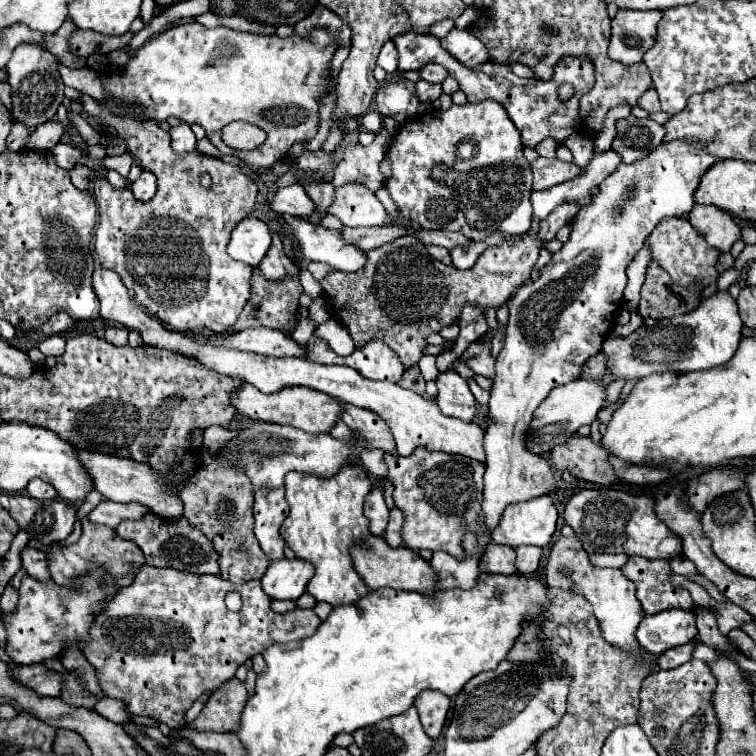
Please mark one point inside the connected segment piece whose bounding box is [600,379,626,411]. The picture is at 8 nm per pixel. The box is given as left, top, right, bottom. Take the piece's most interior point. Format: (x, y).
(614, 390)

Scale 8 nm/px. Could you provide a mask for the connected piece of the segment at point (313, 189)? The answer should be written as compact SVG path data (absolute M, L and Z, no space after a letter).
M311 181L305 185L305 191L317 203L317 211L327 213L329 205L333 201L333 195L335 195L335 187L325 181Z

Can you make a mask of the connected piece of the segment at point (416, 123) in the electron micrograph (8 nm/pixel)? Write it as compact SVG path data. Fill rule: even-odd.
M481 101L467 105L451 105L451 109L427 111L405 125L387 153L391 161L391 177L385 183L391 199L397 203L401 215L423 229L459 231L471 241L485 241L495 231L501 235L523 235L531 227L531 171L521 153L521 137L515 123L499 101Z

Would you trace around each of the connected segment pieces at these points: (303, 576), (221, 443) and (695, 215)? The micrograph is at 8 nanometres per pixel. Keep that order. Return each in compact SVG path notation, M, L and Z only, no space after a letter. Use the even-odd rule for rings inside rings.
M283 557L283 561L269 563L265 577L261 577L261 585L271 599L299 599L313 573L315 567L311 561Z
M211 425L204 432L203 446L210 452L224 447L226 442L237 435L238 427L230 430L218 425Z
M695 205L689 213L689 223L719 251L729 251L731 245L741 239L741 229L733 217L713 205Z

